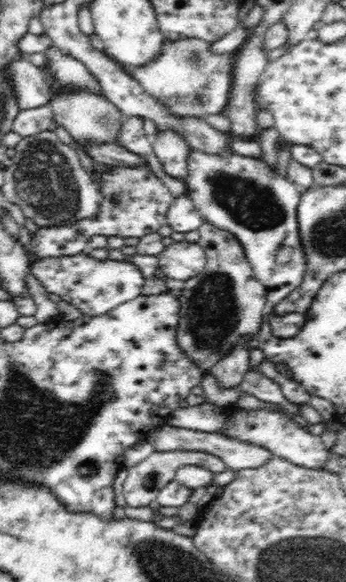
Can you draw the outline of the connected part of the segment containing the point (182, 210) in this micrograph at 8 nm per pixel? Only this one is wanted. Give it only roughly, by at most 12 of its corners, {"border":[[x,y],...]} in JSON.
{"border":[[187,194],[174,197],[166,217],[175,232],[198,230],[203,215]]}

